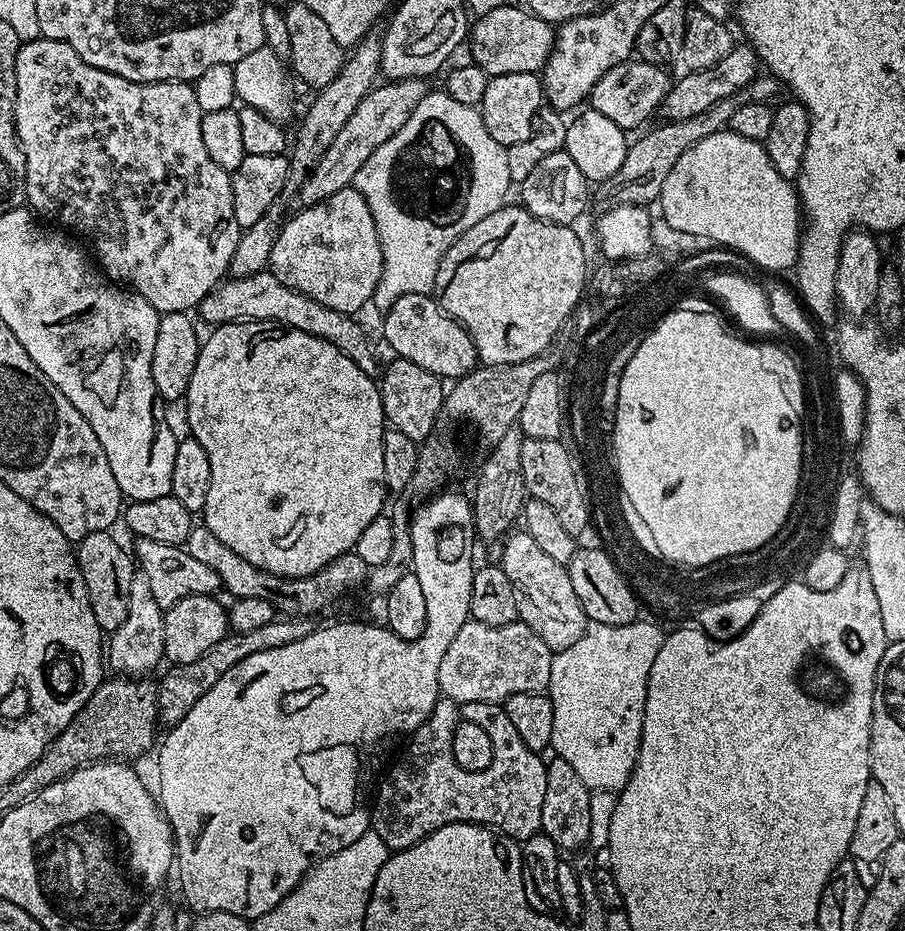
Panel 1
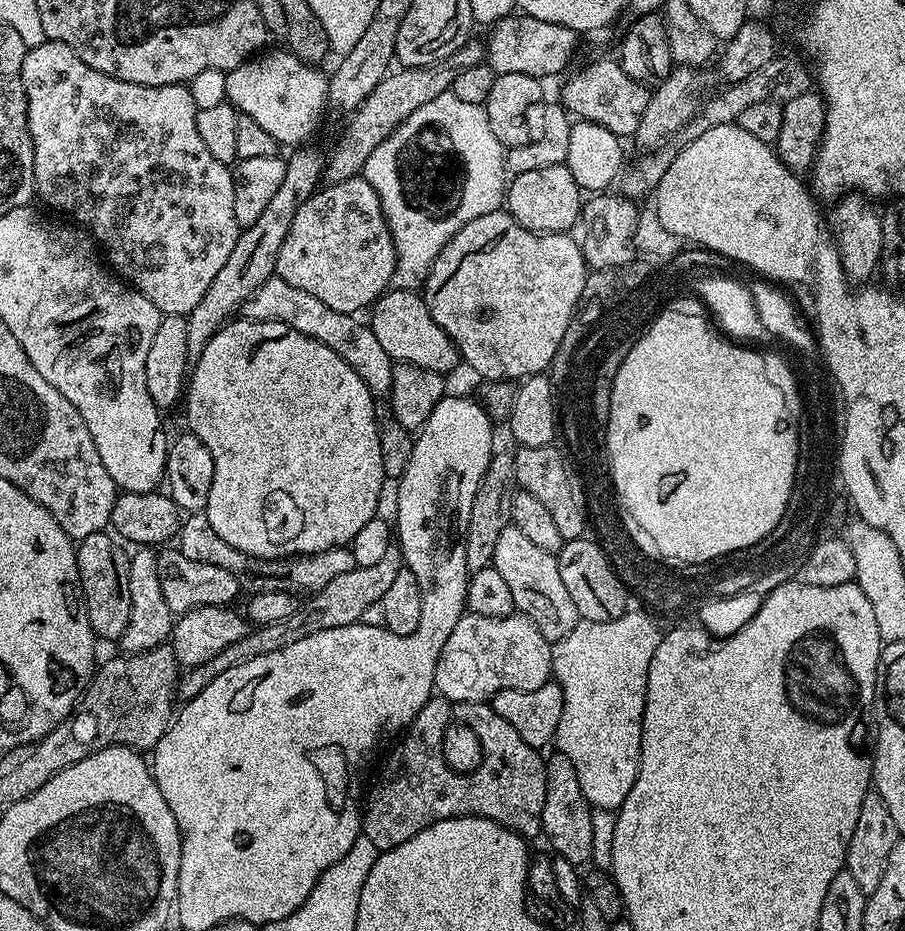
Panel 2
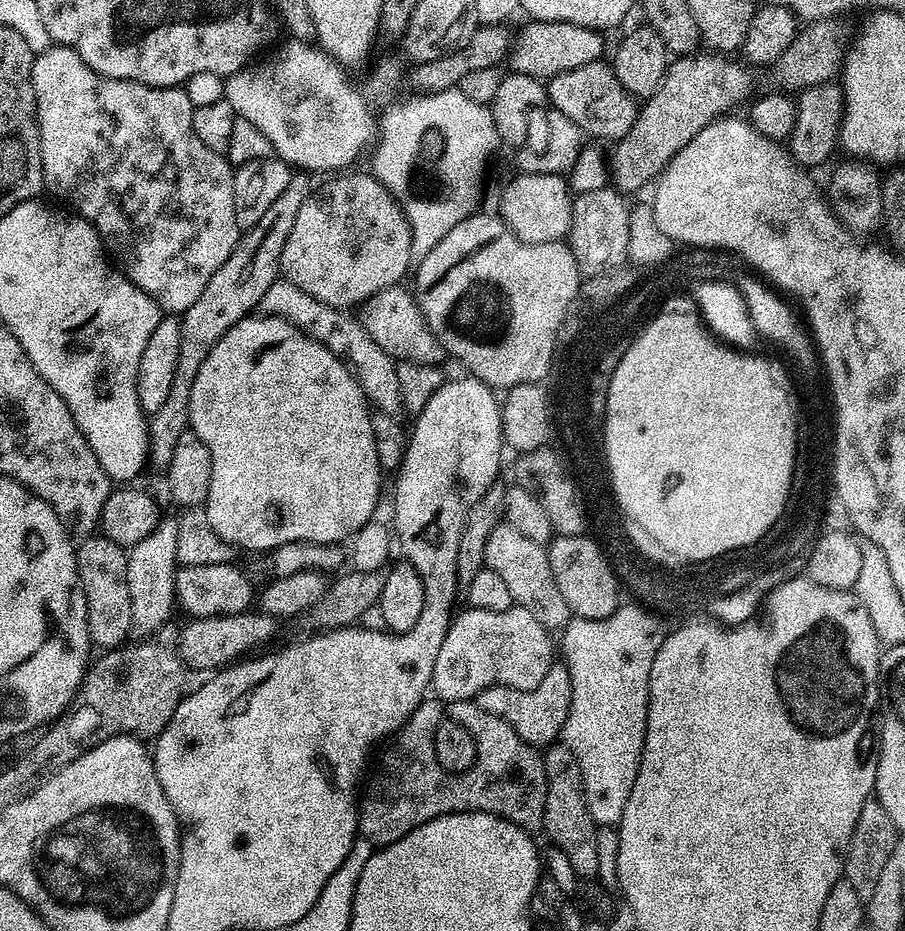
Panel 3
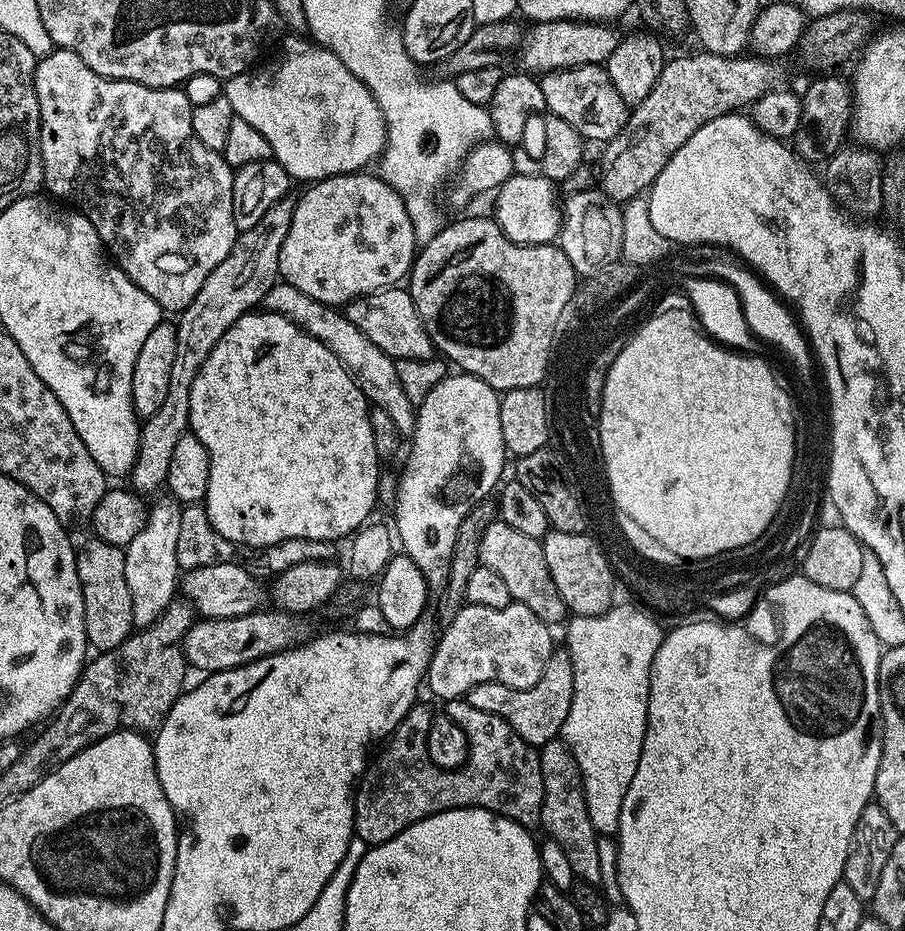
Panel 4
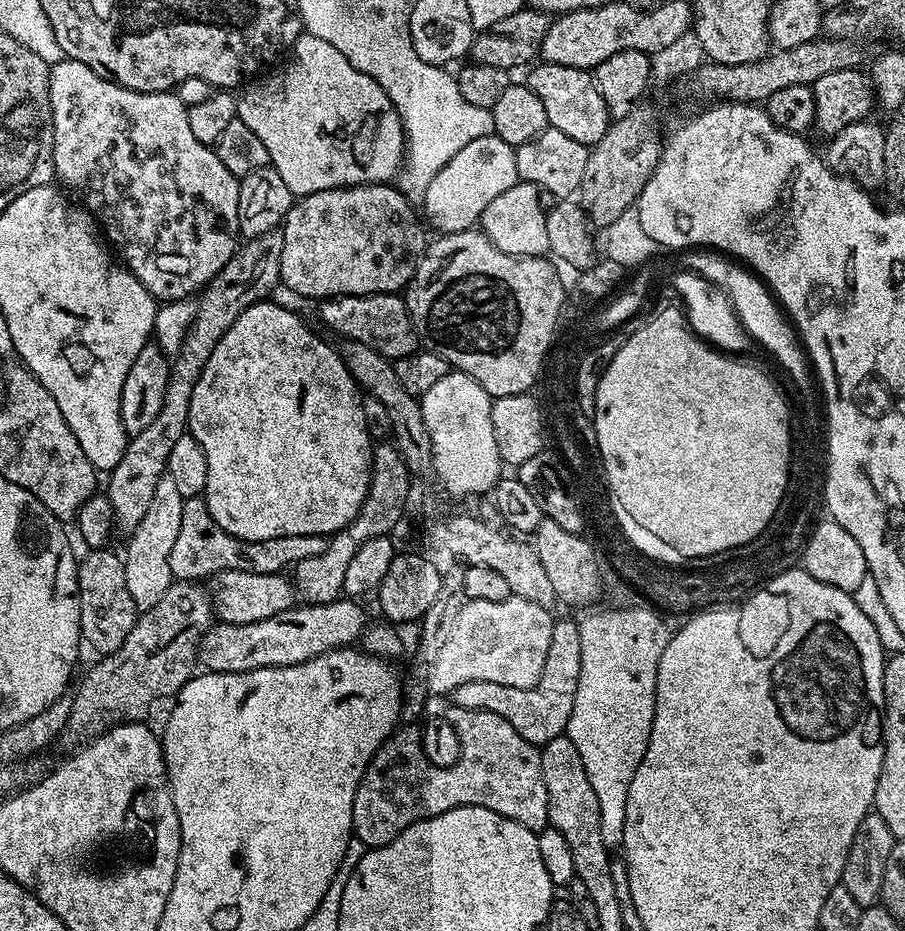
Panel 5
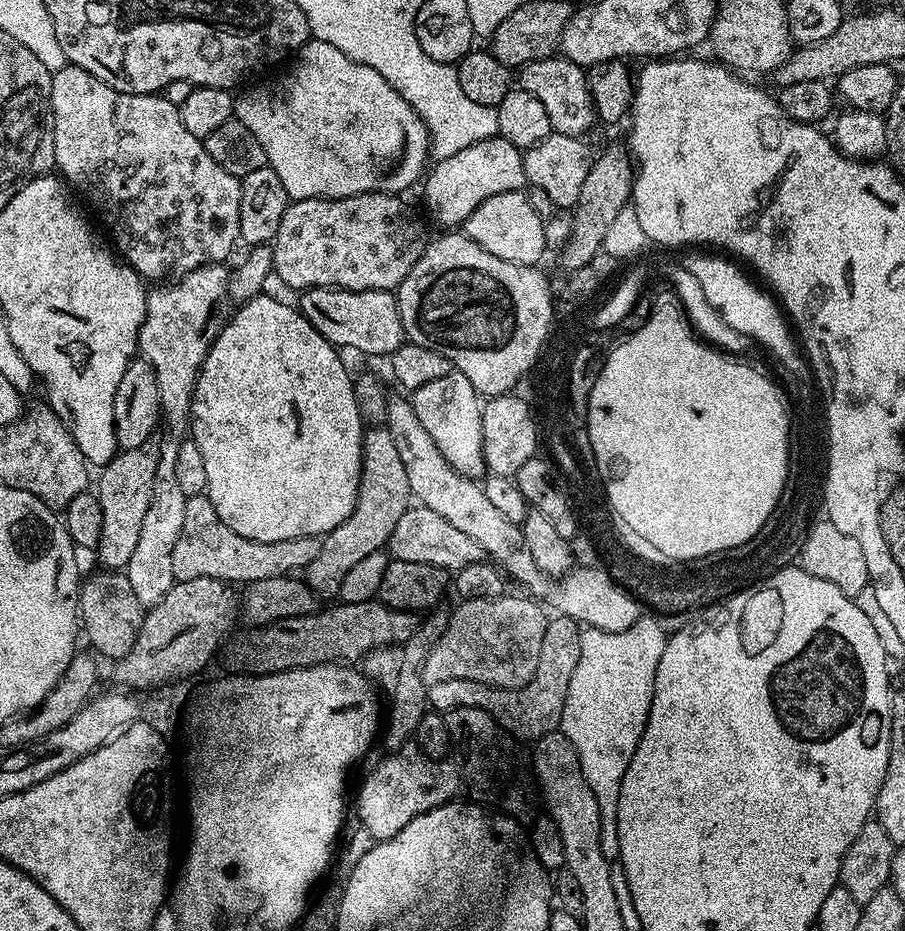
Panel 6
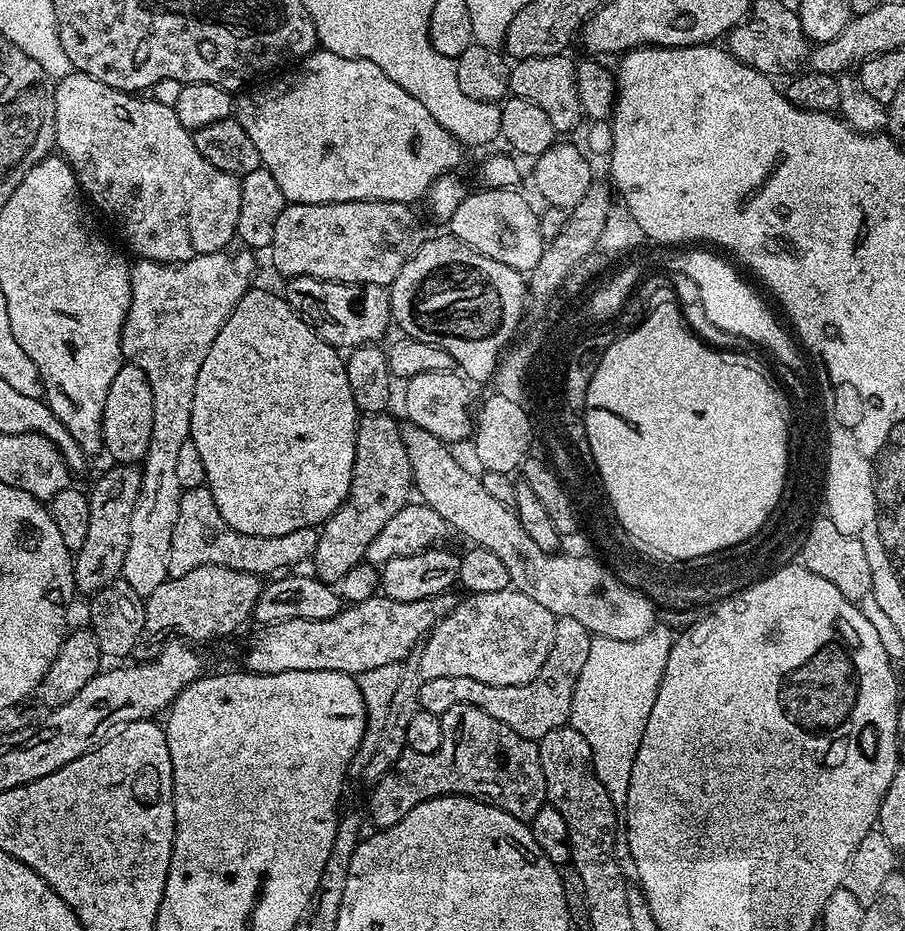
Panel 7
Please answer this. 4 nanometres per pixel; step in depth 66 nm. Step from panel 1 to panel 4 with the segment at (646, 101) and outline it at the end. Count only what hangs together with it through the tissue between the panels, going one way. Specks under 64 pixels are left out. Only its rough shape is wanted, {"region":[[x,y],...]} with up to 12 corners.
{"region":[[607,67],[543,73],[547,111],[607,142],[630,108]]}

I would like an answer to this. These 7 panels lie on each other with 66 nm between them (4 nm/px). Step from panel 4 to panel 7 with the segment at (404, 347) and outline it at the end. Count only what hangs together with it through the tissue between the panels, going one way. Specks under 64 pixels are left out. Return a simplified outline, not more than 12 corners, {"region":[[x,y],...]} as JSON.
{"region":[[293,276],[286,303],[337,350],[393,327],[382,284]]}

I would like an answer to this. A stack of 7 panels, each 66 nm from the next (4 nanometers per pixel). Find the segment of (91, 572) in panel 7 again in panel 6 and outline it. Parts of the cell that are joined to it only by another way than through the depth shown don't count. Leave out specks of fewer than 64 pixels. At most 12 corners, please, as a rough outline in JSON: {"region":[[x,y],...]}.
{"region":[[160,445],[117,451],[94,491],[94,555],[127,569],[154,494]]}

